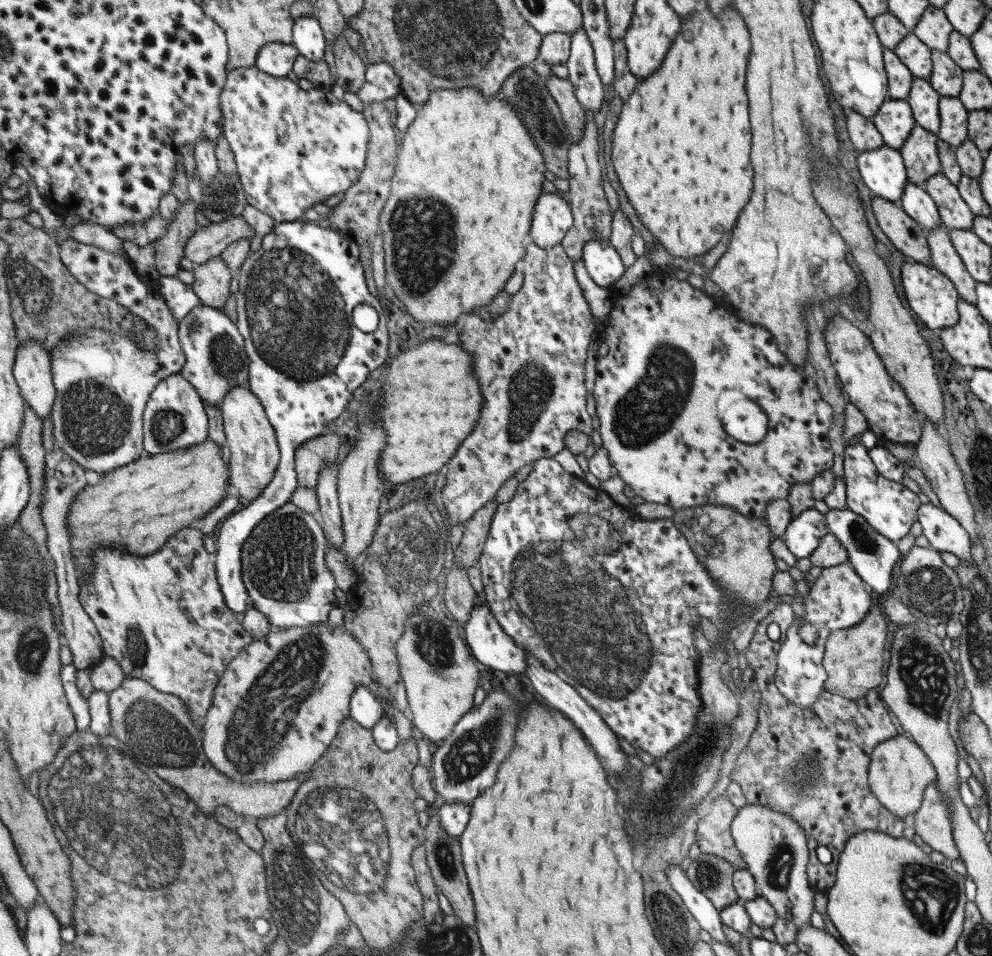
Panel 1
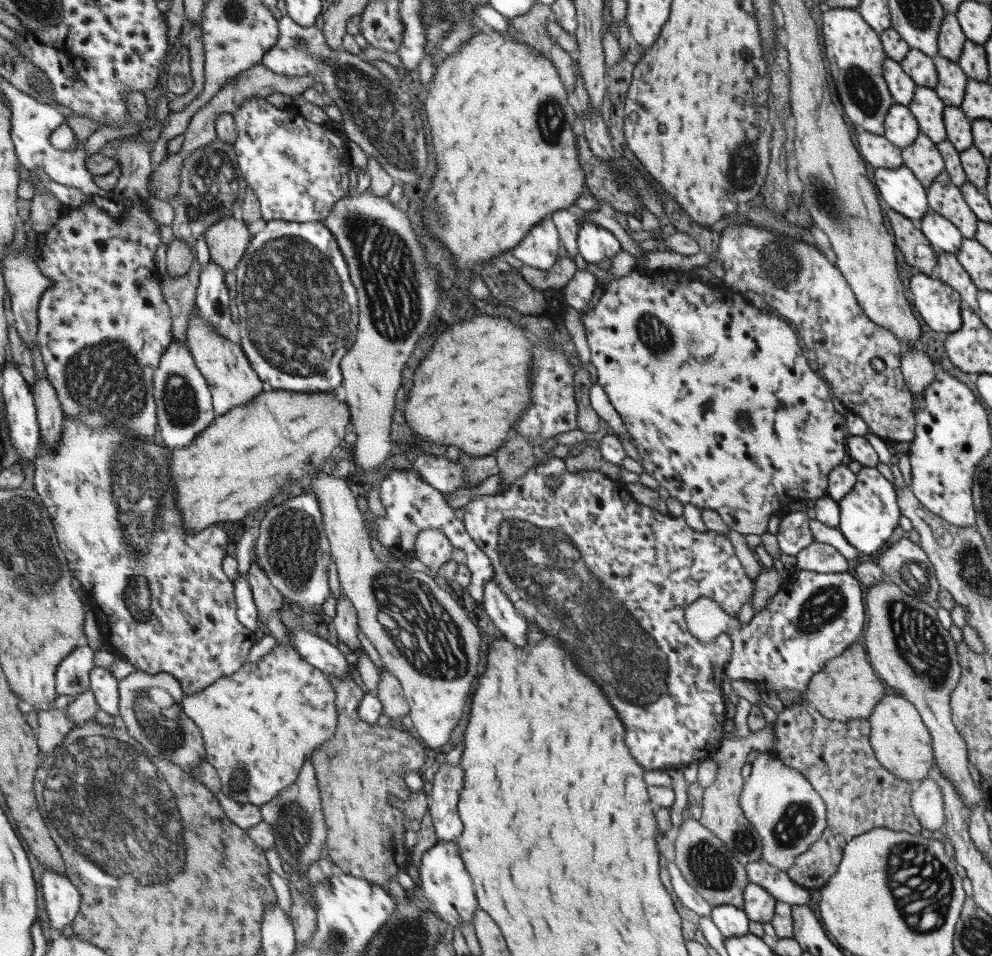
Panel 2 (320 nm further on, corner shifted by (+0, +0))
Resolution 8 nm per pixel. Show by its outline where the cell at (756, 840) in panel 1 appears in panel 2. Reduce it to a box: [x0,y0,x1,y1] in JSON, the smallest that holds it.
[738,750,826,872]

